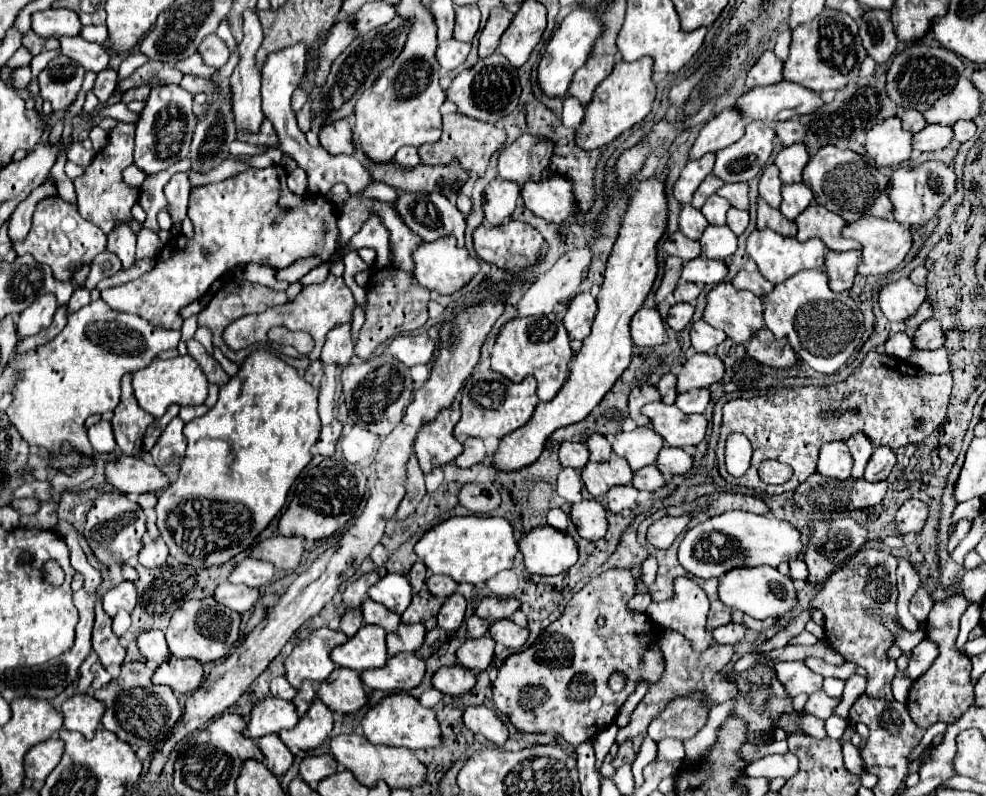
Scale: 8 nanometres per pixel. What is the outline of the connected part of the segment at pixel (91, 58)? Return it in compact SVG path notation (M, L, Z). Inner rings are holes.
M79 35L61 39L61 53L65 53L67 57L81 63L85 69L91 69L95 73L107 69L109 59L111 59L111 53L105 45L89 43L89 41L81 39Z

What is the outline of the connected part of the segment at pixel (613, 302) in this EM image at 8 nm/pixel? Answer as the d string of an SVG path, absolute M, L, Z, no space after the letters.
M667 169L657 171L655 175L639 181L635 193L631 195L627 213L623 215L619 239L613 245L613 251L607 259L605 281L597 295L599 311L595 315L591 335L583 341L581 351L575 355L573 365L571 365L571 375L567 383L561 387L559 395L555 395L555 399L547 403L539 403L527 427L519 427L519 431L513 431L511 435L501 439L497 451L489 457L491 467L495 471L513 473L513 471L521 471L523 467L533 465L543 453L543 447L549 435L557 431L559 427L581 423L595 409L595 405L607 395L607 391L615 385L619 375L629 367L631 351L633 351L629 325L631 325L633 315L643 307L643 301L647 299L657 279L657 269L659 269L657 245L667 231L669 207L667 207L665 181L667 181Z

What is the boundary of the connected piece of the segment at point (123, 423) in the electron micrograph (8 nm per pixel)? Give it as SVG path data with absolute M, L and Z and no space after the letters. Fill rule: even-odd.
M125 375L121 379L121 401L115 409L113 417L113 433L117 447L121 449L123 455L131 457L143 457L143 437L147 427L155 421L149 413L145 413L137 399L133 397L131 389L131 375Z

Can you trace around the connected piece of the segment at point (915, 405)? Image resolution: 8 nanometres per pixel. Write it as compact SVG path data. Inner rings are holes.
M867 353L861 367L847 377L847 381L829 385L829 387L793 387L793 389L771 389L763 397L755 399L731 399L723 407L723 425L717 443L717 467L721 477L731 485L741 485L749 489L757 489L769 495L795 491L799 483L807 479L807 475L815 473L819 451L825 443L833 441L847 441L855 433L863 433L869 437L873 447L887 445L893 451L899 447L919 443L929 437L945 419L945 411L949 405L953 389L953 377L949 373L931 375L921 371L919 367L911 365L909 361L881 355L881 353ZM857 407L857 413L849 417L837 419L819 419L819 411L823 409L847 409L847 413ZM923 419L925 423L915 429L913 423ZM731 433L743 433L753 445L753 461L749 471L735 479L725 469L725 445ZM765 459L781 461L793 467L793 477L783 485L765 485L757 475L759 463Z

